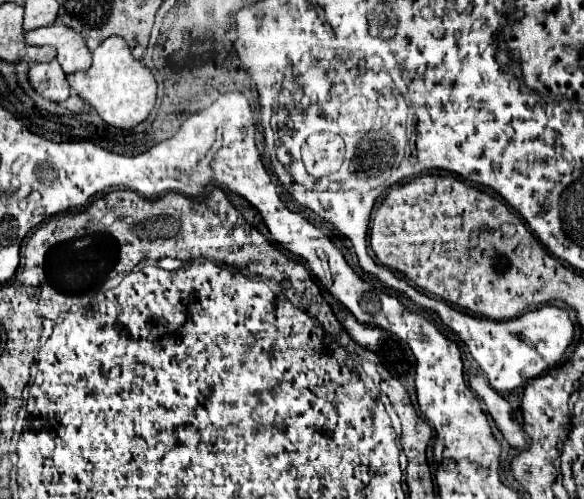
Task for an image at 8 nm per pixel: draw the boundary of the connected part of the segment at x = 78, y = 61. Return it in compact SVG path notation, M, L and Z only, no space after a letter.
M51 24L39 30L31 30L25 34L25 40L31 46L49 44L57 48L57 60L65 74L87 70L91 66L91 52L85 40L71 28L65 28L65 24Z

